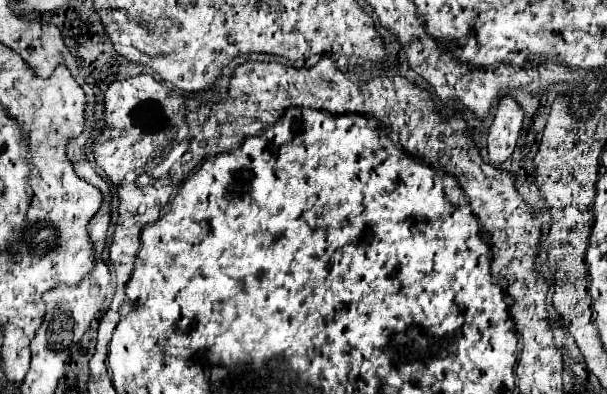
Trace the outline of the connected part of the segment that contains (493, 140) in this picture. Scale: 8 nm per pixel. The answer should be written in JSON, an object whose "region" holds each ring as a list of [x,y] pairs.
{"region":[[[503,95],[499,99],[499,107],[495,113],[495,119],[489,129],[487,137],[487,151],[489,151],[489,161],[493,165],[501,165],[505,159],[511,157],[519,131],[523,127],[523,109],[517,105],[513,95]]]}

